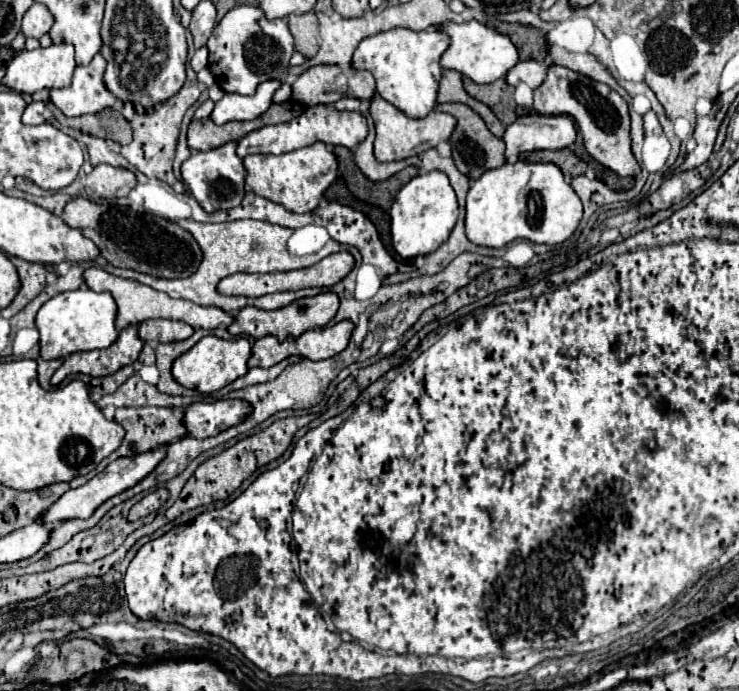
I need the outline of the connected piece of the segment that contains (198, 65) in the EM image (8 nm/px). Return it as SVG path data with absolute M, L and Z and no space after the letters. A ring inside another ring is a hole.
M206 45L200 47L200 49L196 49L196 53L194 53L190 65L192 65L192 69L194 69L196 73L208 65L208 47L206 47Z

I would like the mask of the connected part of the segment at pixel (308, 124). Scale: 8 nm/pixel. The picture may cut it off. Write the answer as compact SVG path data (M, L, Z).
M314 105L288 123L266 125L266 127L260 127L260 129L244 135L238 141L236 153L238 153L238 157L246 157L252 153L280 155L280 153L288 153L288 151L296 151L300 147L312 145L316 141L330 143L330 145L344 145L344 147L352 149L352 147L356 147L356 143L360 143L360 139L364 139L364 135L368 135L368 125L366 125L366 119L358 111L336 111L334 105Z

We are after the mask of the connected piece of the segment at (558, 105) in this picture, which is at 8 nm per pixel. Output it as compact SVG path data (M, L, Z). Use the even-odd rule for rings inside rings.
M550 65L548 77L544 83L534 89L534 105L542 115L568 115L578 123L578 129L584 137L584 147L598 163L608 167L620 177L634 177L640 173L630 149L630 115L628 103L608 85L598 83L586 75L570 71L562 65Z

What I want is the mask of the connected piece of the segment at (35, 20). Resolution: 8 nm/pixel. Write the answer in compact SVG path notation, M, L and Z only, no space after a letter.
M34 3L22 19L22 33L26 37L40 39L44 33L50 31L52 25L54 25L54 15L48 11L48 7L42 3Z

